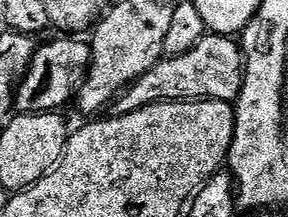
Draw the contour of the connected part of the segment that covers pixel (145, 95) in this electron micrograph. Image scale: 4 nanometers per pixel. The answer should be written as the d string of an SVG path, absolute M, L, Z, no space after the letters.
M208 33L202 41L189 53L184 55L173 55L160 59L159 64L151 69L136 83L132 83L113 104L114 114L128 115L142 107L148 107L154 103L166 103L168 101L194 101L197 99L216 99L231 103L238 100L243 91L243 77L245 74L245 56L243 48L232 36L216 35Z

